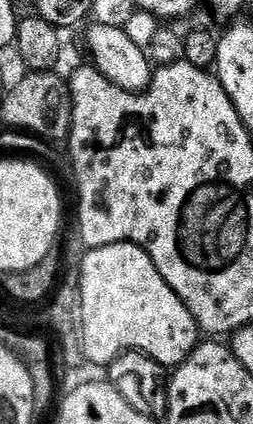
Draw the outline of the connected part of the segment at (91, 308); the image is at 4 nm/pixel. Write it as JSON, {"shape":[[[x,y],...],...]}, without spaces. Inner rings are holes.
{"shape":[[[116,243],[86,250],[81,262],[81,341],[82,356],[101,369],[126,351],[140,351],[162,367],[175,369],[197,347],[199,328],[184,301],[163,281],[148,253],[134,243]]]}

